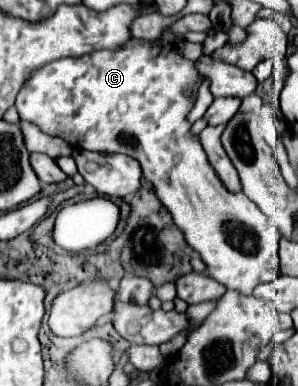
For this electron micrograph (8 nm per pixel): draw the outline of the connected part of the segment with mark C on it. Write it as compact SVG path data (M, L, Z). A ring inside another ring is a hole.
M131 37L123 47L115 49L115 51L107 51L107 49L101 49L101 51L95 51L95 53L89 53L89 55L83 55L83 57L65 57L65 59L59 59L59 61L53 61L53 63L47 63L45 67L41 69L35 69L29 79L25 79L19 95L17 95L17 111L19 111L19 117L23 121L29 121L33 125L37 125L43 133L47 135L53 135L53 137L61 137L65 139L71 147L75 149L87 149L87 151L99 151L99 153L125 153L133 159L137 159L141 163L141 169L143 169L143 177L145 181L153 187L153 191L157 193L159 201L169 209L175 225L185 233L185 239L187 243L191 243L191 247L203 257L205 265L207 265L207 275L213 277L215 281L223 283L227 289L235 289L243 295L249 295L255 285L259 283L265 283L265 281L273 281L277 275L279 275L279 239L281 239L281 233L277 227L269 225L265 213L243 193L233 193L233 191L227 191L227 187L223 187L223 181L215 175L215 169L211 167L211 163L207 161L207 155L199 143L199 137L193 135L191 131L191 121L187 119L189 111L193 109L195 105L195 99L189 95L189 93L195 93L201 85L201 79L203 75L197 71L195 67L195 61L189 61L185 59L179 49L175 45L167 45L163 43L161 39L153 39L153 41L145 41L145 39L135 39Z

